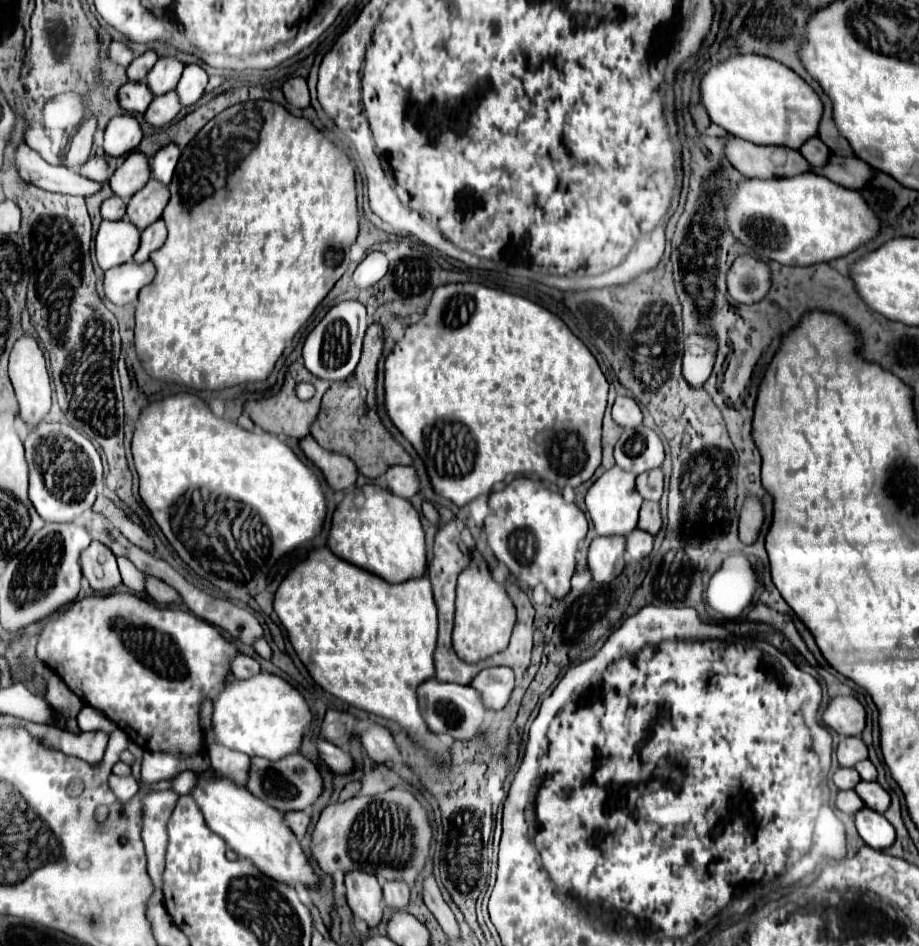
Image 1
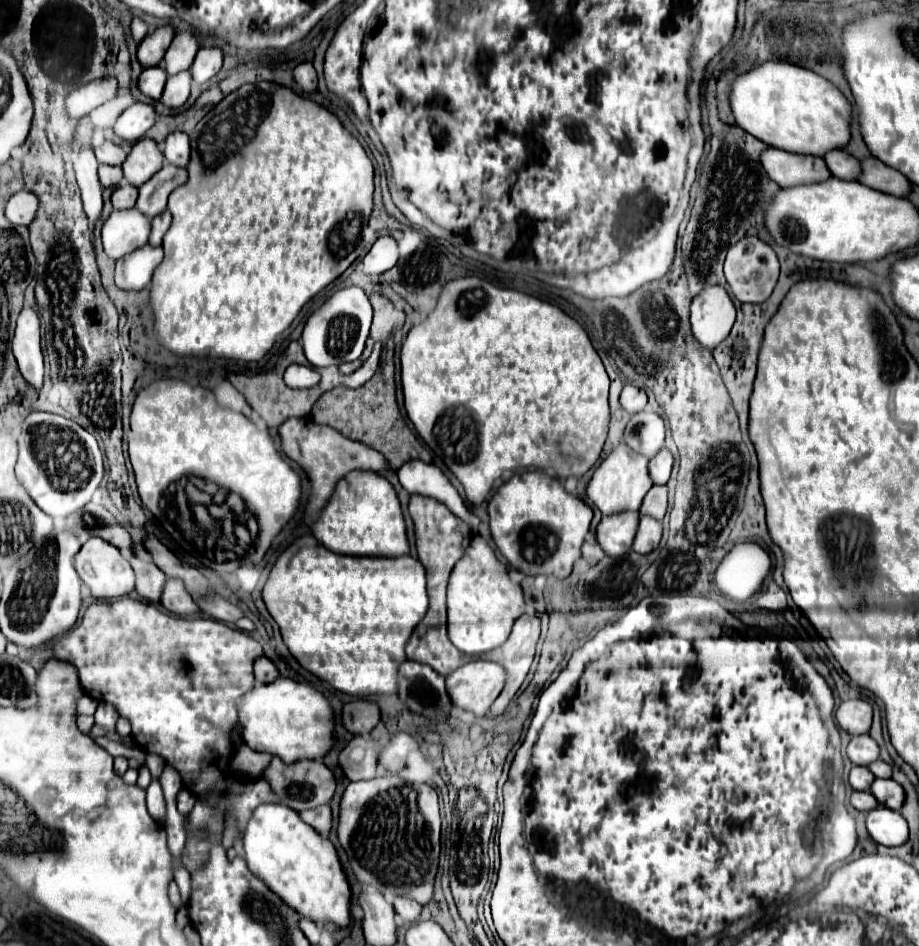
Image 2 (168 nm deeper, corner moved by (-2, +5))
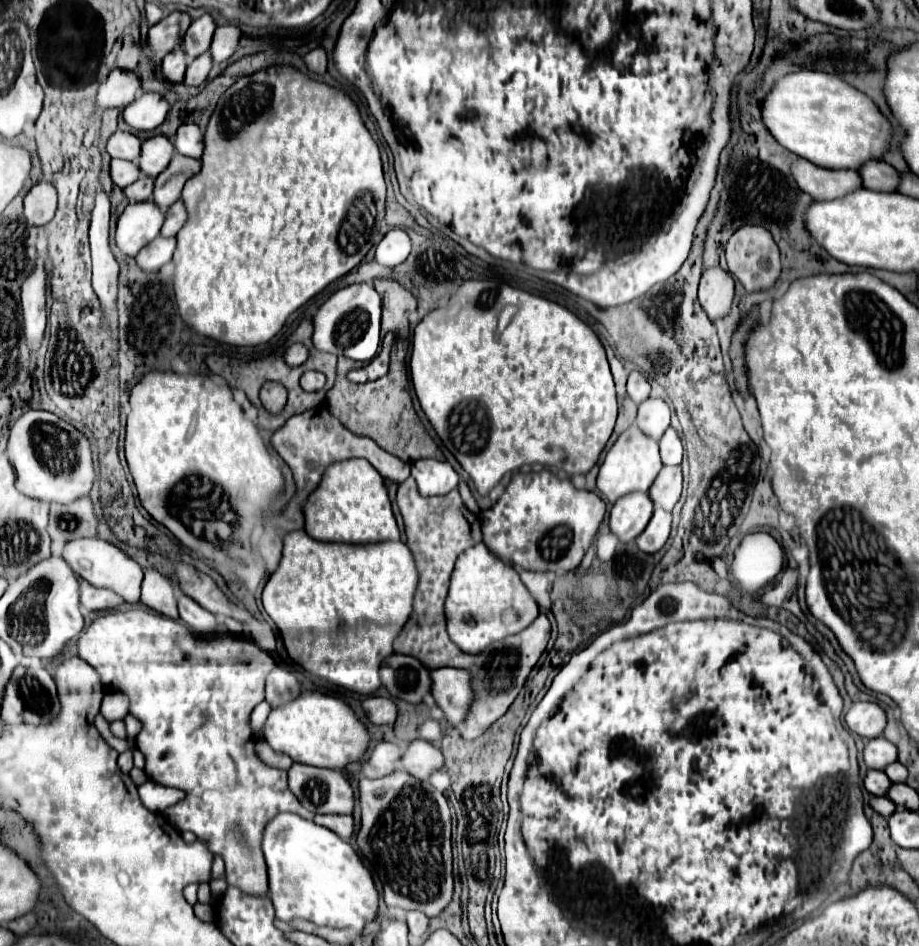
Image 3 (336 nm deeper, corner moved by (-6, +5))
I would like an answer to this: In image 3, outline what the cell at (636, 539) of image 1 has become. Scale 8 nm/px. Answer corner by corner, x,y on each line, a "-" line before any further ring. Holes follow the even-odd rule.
655,510
645,532
635,540
639,550
647,552
647,554
655,554
657,550
661,550
669,538
671,532
671,514
667,510

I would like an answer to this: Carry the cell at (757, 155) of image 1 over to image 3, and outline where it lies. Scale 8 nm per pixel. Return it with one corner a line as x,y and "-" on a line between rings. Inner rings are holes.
797,158
791,164
791,176
803,192
813,196
813,200
831,200
861,188
861,180
855,170
821,168
803,158

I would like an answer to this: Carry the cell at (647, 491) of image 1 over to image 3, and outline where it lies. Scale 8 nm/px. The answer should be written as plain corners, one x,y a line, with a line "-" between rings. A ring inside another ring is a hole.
669,428
663,434
659,446
661,446
661,462
665,466
679,466
681,464
683,446
681,446
681,440
679,440
679,436
677,436
677,432
673,428

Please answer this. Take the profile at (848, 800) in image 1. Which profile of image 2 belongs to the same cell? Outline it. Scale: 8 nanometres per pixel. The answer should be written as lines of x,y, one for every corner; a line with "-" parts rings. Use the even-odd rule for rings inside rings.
867,790
867,792
853,792
851,806
855,806
857,810
863,810
863,812
869,812
869,810
875,810
879,806
879,802
875,802
875,796

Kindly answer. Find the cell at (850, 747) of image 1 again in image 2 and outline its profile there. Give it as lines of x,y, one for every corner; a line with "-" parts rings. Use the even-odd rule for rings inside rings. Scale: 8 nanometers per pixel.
869,734
853,736
847,746
847,756
853,764
869,766
871,762
875,762
879,758
879,746

